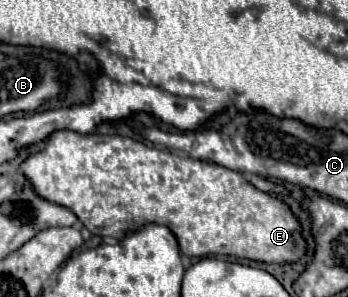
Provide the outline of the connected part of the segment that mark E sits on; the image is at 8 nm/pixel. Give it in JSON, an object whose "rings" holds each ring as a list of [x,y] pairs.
{"rings":[[[57,130],[47,136],[45,148],[41,152],[35,152],[23,160],[19,170],[27,176],[37,196],[69,208],[73,214],[77,214],[83,226],[97,236],[111,236],[121,240],[131,230],[153,222],[167,226],[175,234],[181,254],[191,258],[221,254],[255,262],[295,262],[305,254],[301,226],[293,218],[289,206],[253,188],[239,172],[211,162],[161,152],[125,136],[83,136],[71,130]]]}

